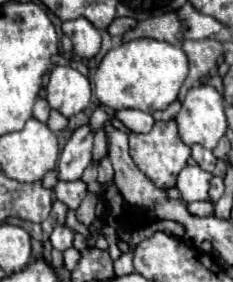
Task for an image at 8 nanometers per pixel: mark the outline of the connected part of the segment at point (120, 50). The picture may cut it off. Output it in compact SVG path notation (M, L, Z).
M134 39L112 47L98 65L94 75L94 95L96 99L114 109L138 109L144 113L154 113L166 109L178 99L182 81L188 75L188 59L180 45L172 45L156 39Z

